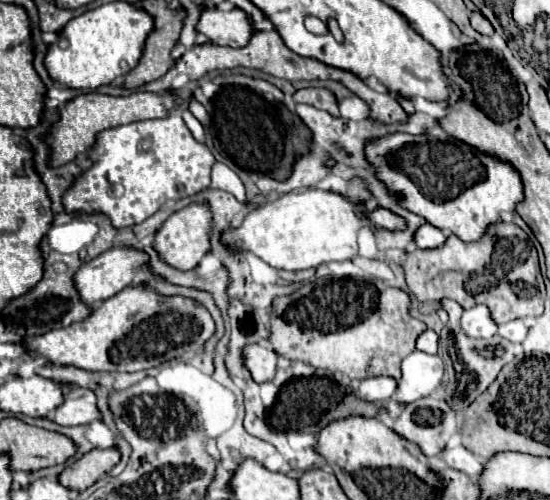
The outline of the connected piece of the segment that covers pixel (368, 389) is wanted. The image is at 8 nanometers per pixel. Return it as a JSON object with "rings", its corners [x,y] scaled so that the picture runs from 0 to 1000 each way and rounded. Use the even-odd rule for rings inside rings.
{"rings":[[[704,752],[664,756],[656,764],[656,776],[649,788],[653,788],[653,796],[660,796],[667,804],[704,804],[715,796],[718,772],[722,772],[718,756],[704,756]]]}

